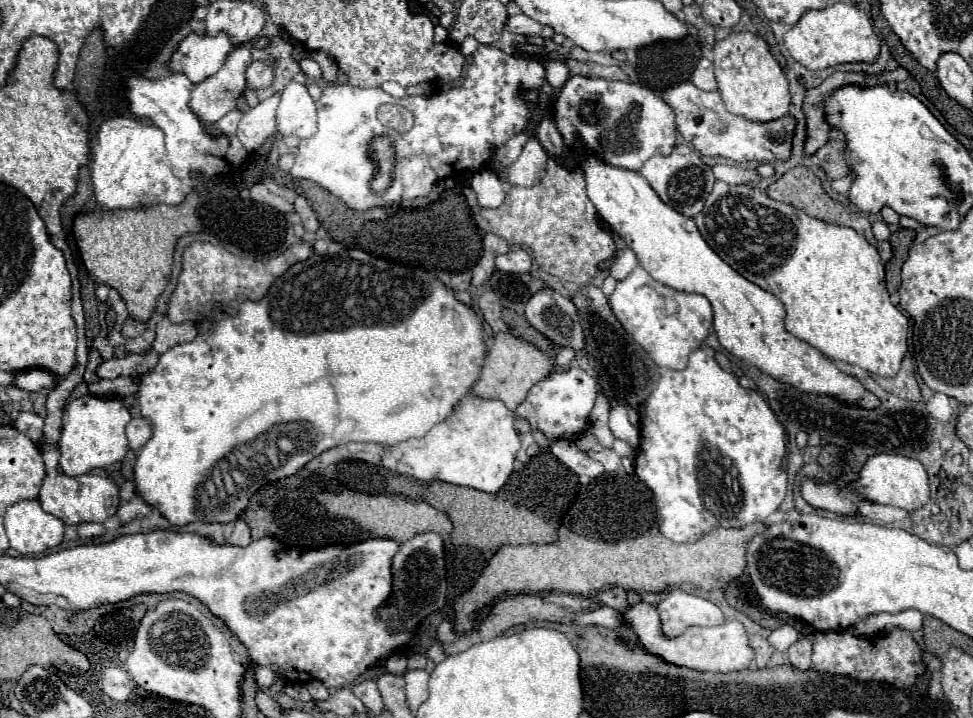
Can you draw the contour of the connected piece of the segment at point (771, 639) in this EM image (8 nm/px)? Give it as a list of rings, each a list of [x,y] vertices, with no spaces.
[[[782,625],[780,629],[774,629],[770,635],[768,635],[768,643],[772,647],[776,647],[778,651],[786,651],[796,639],[798,639],[798,631],[790,625]]]

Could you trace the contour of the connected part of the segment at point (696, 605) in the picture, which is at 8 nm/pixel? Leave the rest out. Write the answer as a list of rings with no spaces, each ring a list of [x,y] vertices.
[[[672,589],[662,599],[658,605],[658,615],[666,637],[678,637],[692,625],[720,625],[726,621],[718,605],[680,589]]]

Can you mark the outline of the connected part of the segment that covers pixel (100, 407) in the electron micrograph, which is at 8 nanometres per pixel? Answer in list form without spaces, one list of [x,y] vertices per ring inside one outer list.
[[[84,395],[70,401],[62,419],[62,437],[58,443],[60,469],[66,475],[84,475],[92,469],[102,469],[118,463],[128,453],[128,439],[124,427],[130,421],[130,413],[120,399],[98,399],[94,395]]]

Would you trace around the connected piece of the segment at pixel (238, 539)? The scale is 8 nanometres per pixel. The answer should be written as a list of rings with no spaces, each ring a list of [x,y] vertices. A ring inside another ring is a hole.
[[[244,513],[234,521],[234,533],[230,537],[228,543],[240,543],[240,545],[248,545],[252,541],[252,535],[250,535],[250,527],[246,525],[246,519],[244,519]]]

